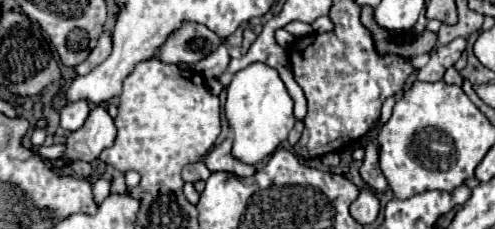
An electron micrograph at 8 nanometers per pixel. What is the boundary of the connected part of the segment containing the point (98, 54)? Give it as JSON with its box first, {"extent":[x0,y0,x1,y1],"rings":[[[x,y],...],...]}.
{"extent":[75,32,113,76],"rings":[[[103,32],[103,34],[101,34],[101,38],[99,38],[99,44],[91,50],[89,58],[87,58],[85,62],[81,62],[81,64],[75,68],[75,72],[77,72],[79,76],[89,74],[89,70],[93,70],[95,66],[99,66],[99,64],[101,64],[101,62],[109,56],[111,48],[113,48],[113,42],[111,42],[111,32]]]}

